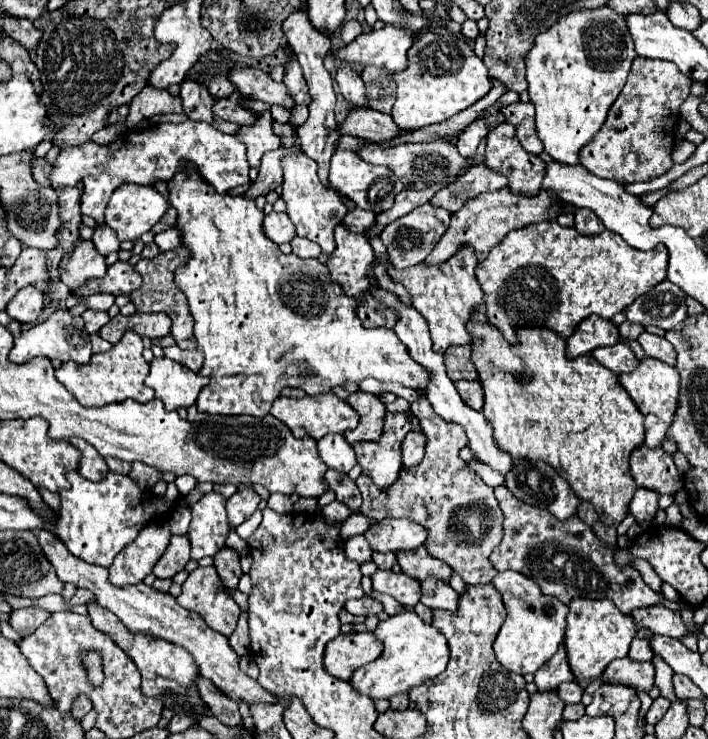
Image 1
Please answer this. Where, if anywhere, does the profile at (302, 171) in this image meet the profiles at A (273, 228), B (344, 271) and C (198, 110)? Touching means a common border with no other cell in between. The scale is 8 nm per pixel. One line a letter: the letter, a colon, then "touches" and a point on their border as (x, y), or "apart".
A: touches (291, 222)
B: touches (334, 240)
C: apart

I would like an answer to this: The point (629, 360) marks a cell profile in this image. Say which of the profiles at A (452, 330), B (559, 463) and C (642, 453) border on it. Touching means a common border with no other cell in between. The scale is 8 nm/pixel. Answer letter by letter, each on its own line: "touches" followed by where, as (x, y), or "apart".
A: apart
B: touches (603, 365)
C: apart

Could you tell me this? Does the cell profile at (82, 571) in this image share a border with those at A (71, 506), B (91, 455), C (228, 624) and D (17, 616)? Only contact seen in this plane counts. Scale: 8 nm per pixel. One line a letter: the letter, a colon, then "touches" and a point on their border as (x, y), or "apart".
A: touches (73, 553)
B: apart
C: touches (202, 616)
D: apart

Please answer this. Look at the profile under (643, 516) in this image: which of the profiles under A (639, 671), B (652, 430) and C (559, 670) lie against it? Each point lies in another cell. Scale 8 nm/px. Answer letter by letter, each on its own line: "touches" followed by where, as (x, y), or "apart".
A: apart
B: apart
C: apart

